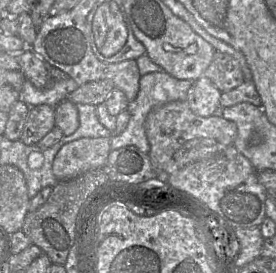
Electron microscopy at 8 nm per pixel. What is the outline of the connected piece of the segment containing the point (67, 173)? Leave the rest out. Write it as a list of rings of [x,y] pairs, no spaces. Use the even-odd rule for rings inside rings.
[[[80,138],[66,143],[55,155],[52,172],[58,181],[74,179],[88,171],[103,169],[111,152],[111,139]]]

